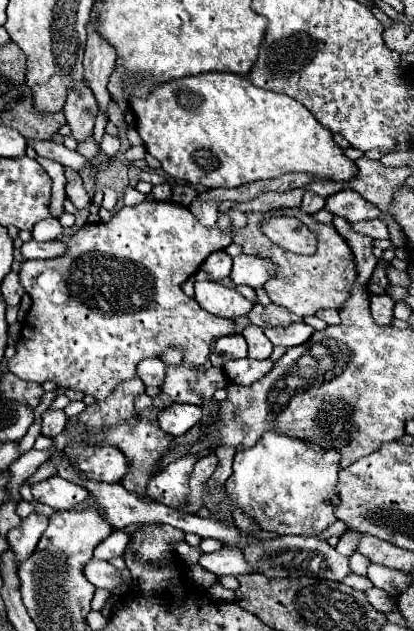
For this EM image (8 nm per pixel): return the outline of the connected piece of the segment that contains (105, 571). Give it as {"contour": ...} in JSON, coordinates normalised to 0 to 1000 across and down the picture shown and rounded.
{"contour":[[[217,886],[203,899],[203,911],[208,918],[246,933],[266,933],[266,930],[290,930],[295,918],[290,918],[290,905],[280,899],[271,899],[261,889],[242,889],[242,886]]]}

